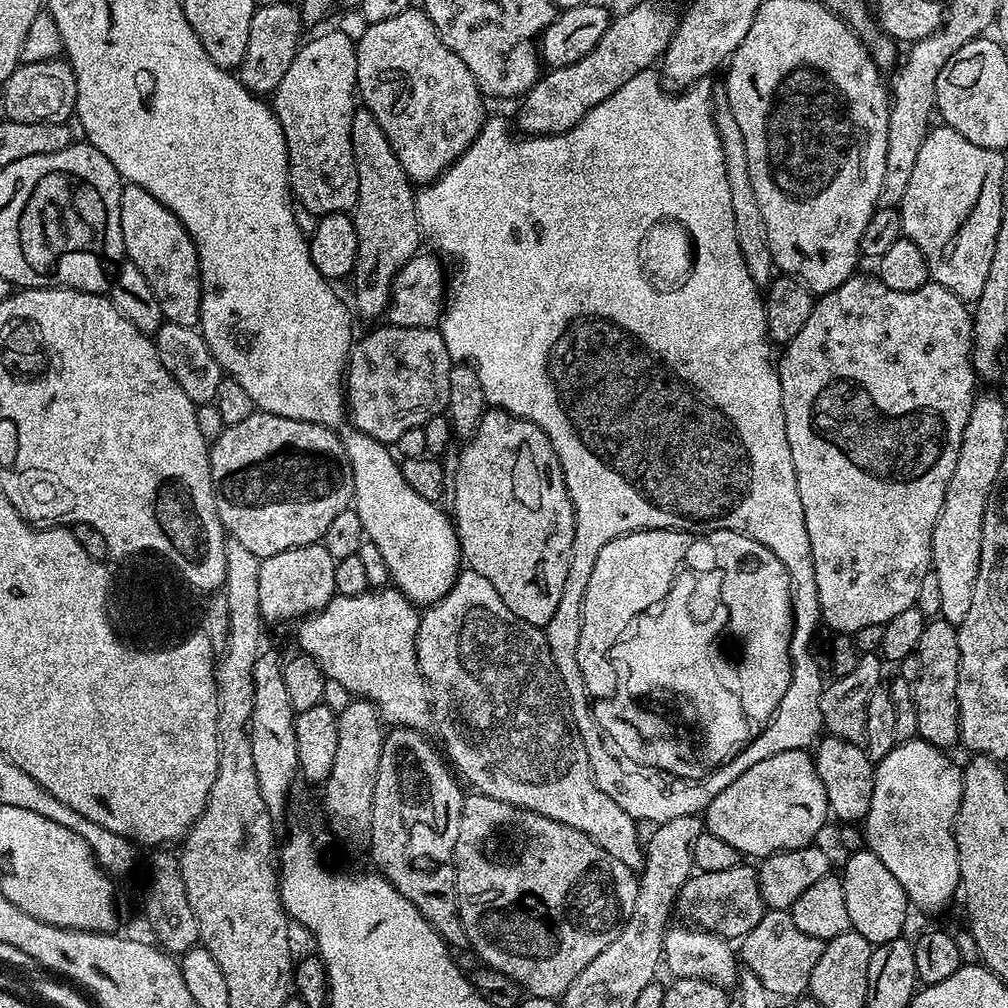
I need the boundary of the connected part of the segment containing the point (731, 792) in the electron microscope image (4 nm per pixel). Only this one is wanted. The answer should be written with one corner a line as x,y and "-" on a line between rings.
782,750
763,762
750,766
735,782
730,782
702,813
705,829
734,846
741,857
763,858
792,848
807,848
829,819
828,799
818,778
813,753
808,750

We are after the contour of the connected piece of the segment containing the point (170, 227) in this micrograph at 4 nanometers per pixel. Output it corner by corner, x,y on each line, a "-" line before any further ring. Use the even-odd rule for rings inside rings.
130,183
120,189
120,221
125,257
150,282
165,321
196,328
200,323
200,263
186,226
150,190

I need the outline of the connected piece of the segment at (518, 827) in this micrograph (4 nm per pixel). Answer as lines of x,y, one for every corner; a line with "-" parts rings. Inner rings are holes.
483,794
465,795
462,806
462,822
458,822
458,842
456,843
456,893
458,894
458,906
460,907
460,917
462,926
466,930
471,951
476,951
481,956
483,963
487,967
498,970
506,974
515,984
520,985
527,995
538,998
560,998
564,991
618,938
620,927
627,922
630,914
634,910
634,902
638,898
638,876
633,869
628,868
614,854
602,850
586,834
566,826
562,822
554,822
554,818
546,818
534,810
526,810
514,806
510,802
502,802
498,798
490,798

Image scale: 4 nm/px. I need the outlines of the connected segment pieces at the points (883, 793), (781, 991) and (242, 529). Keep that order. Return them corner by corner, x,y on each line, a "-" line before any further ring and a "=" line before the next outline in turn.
919,738
897,743
896,747
890,750
890,754
886,754
886,758
882,758
875,765
874,798
870,798
870,810
865,814
862,821
867,851
878,854
878,858
882,858
882,863
886,865
886,870
890,870
890,874
894,874
894,878
898,878
902,890
906,890
909,905
913,909
921,908
924,912
942,911
951,902
952,895
955,892
957,895
958,889
960,888
960,859
958,858
956,839
952,833
952,823
956,820
958,806
962,802
962,778
964,774
961,765
959,763
956,765
948,756
951,755
945,749
935,748
933,744
927,743
925,740
=
768,910
762,922
758,922
758,926
754,926
754,930
739,941
738,956
743,967
752,971
773,997
800,998
808,992
810,974
814,974
814,965
818,963
818,958
822,958
824,945
825,941
810,938
810,934
794,926
791,911
=
254,411
211,441
210,470
218,518
235,543
258,557
323,541
330,521
354,500
354,474
333,429

